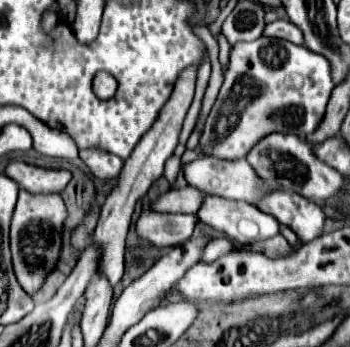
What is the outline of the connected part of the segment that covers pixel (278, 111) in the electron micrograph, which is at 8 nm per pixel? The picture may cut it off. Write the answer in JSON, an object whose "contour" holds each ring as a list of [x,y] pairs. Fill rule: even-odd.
{"contour":[[[261,41],[259,51],[265,57],[247,57],[247,43],[237,43],[231,49],[225,81],[201,135],[203,155],[241,159],[261,137],[273,131],[307,137],[319,127],[333,91],[325,57],[289,41]]]}

